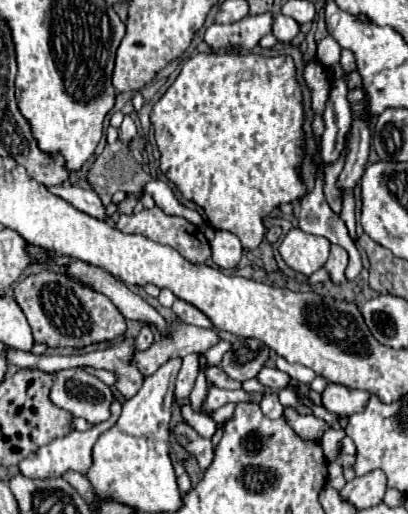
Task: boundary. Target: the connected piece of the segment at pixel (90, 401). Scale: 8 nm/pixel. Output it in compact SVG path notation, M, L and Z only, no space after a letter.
M68 368L54 372L50 400L72 416L84 418L90 424L100 424L110 418L114 394L110 386L82 368Z

